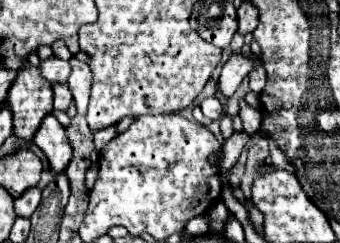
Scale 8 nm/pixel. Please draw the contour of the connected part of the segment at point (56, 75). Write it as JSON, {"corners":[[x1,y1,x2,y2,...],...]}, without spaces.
{"corners":[[52,56,44,62,40,62,40,74,48,80,48,82,66,82,68,74,70,74,70,64]]}

